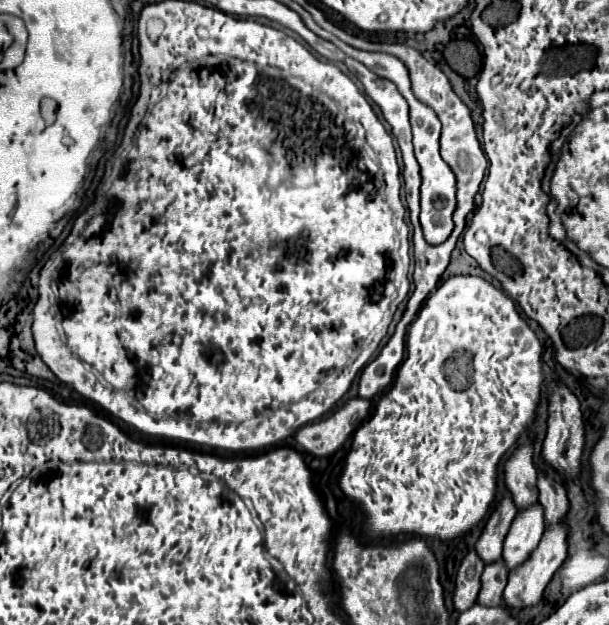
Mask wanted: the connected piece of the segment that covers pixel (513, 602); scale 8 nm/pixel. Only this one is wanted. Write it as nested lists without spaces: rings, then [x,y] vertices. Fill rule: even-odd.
[[[564,523],[560,525],[552,525],[550,529],[544,531],[538,547],[532,551],[532,555],[528,557],[530,561],[524,561],[516,571],[510,573],[508,577],[508,585],[504,589],[504,607],[506,609],[526,609],[526,607],[534,607],[536,603],[542,601],[544,589],[550,583],[552,575],[558,571],[558,567],[564,563],[566,559],[566,535],[568,535],[568,527]]]

